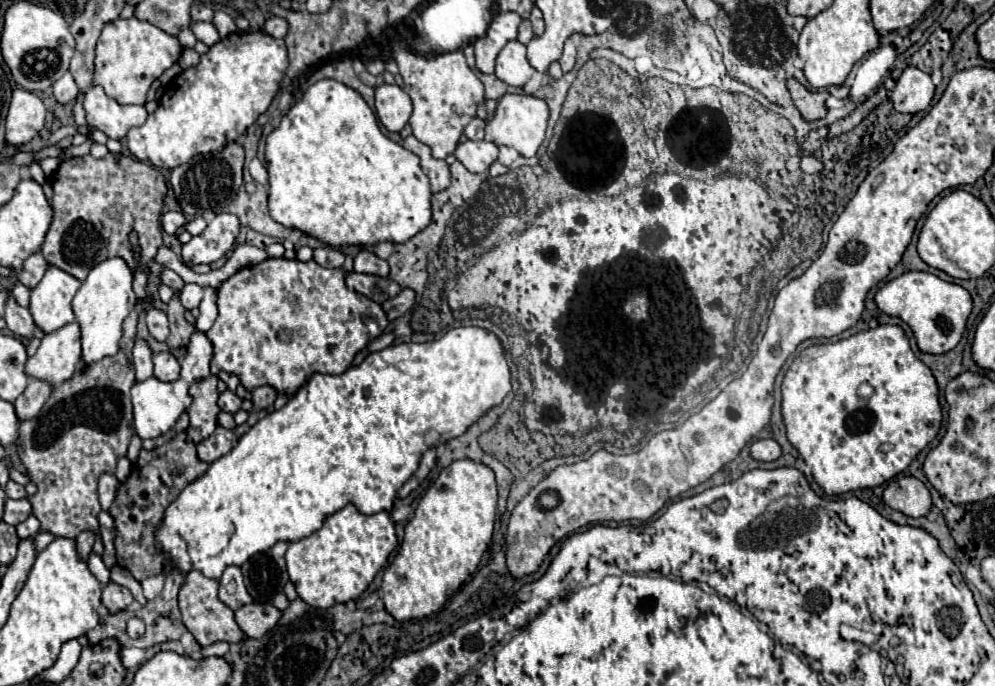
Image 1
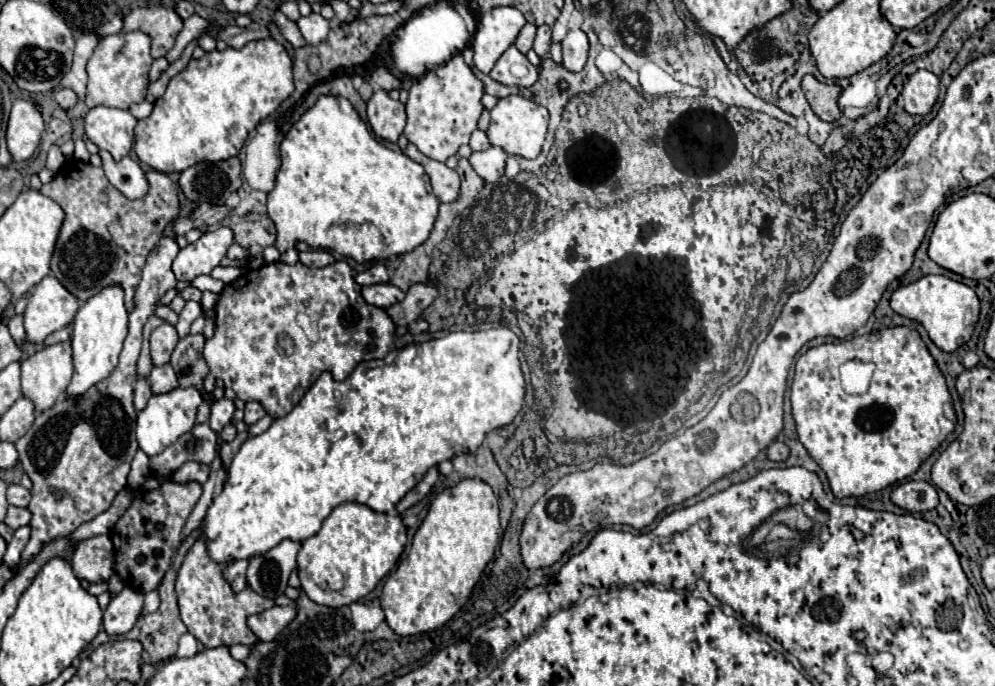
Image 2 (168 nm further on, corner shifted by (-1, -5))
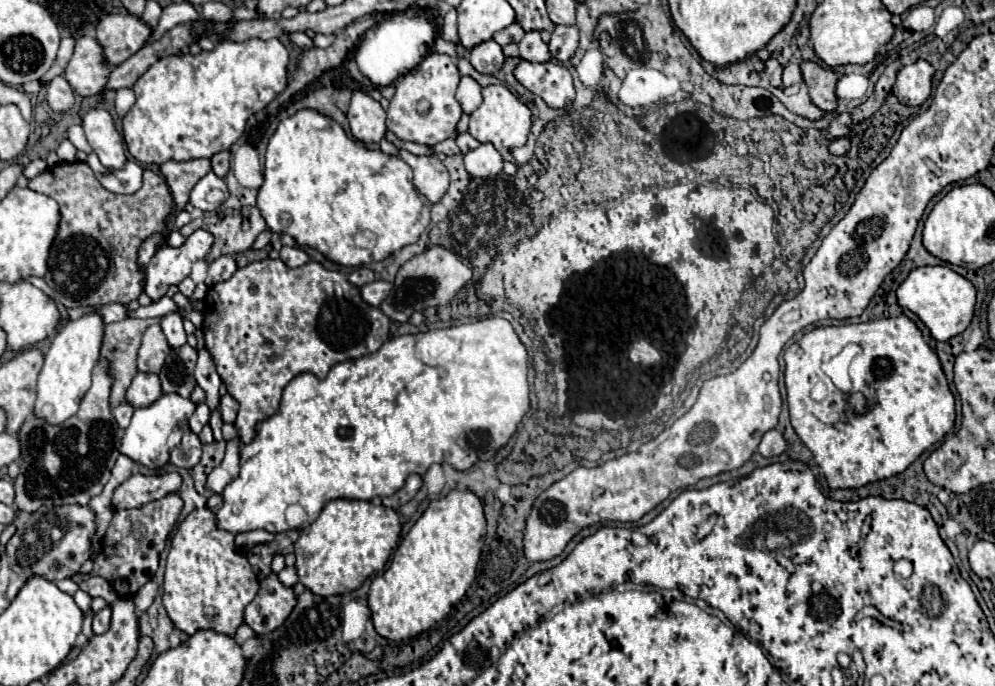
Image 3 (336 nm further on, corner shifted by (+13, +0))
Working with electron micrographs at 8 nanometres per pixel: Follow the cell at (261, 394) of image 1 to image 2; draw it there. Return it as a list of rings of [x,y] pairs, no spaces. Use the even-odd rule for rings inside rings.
[[[250,401],[250,403],[246,403],[246,409],[244,409],[244,423],[246,423],[246,425],[256,423],[256,421],[262,419],[264,415],[266,415],[266,409],[264,409],[258,401]]]

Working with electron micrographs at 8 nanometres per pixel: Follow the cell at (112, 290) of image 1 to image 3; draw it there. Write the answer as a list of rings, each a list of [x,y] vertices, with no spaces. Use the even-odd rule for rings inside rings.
[[[98,314],[82,316],[80,320],[74,320],[60,328],[56,338],[50,344],[48,354],[44,356],[44,366],[38,376],[36,392],[38,400],[34,406],[34,414],[42,418],[44,422],[50,422],[52,426],[58,422],[64,422],[66,418],[74,416],[78,412],[78,404],[86,390],[90,388],[90,376],[92,368],[96,366],[100,358],[100,344],[102,344],[102,332],[104,322]]]

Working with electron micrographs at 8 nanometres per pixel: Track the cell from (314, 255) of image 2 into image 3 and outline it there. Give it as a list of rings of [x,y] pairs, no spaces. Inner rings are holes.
[[[282,246],[280,250],[280,260],[290,266],[290,268],[298,268],[302,264],[306,264],[310,258],[302,248],[290,248],[290,246]]]

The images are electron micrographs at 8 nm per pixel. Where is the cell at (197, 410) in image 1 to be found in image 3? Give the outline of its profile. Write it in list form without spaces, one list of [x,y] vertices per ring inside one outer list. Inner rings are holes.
[[[190,430],[184,432],[182,436],[182,442],[180,446],[176,446],[170,454],[170,462],[178,468],[194,468],[198,462],[200,462],[200,456],[202,456],[202,442],[198,440],[196,434],[192,434]]]

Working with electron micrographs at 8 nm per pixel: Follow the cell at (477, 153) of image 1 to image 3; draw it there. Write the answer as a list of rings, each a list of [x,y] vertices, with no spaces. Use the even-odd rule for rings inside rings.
[[[480,144],[464,156],[464,164],[472,178],[490,178],[502,172],[504,158],[492,144]]]

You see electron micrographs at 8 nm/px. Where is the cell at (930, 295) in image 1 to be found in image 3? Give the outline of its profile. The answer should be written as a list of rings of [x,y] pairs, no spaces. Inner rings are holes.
[[[922,266],[908,274],[908,278],[898,288],[898,302],[918,314],[918,318],[928,326],[936,340],[950,340],[962,334],[974,316],[976,288],[970,280],[960,276],[948,266]]]

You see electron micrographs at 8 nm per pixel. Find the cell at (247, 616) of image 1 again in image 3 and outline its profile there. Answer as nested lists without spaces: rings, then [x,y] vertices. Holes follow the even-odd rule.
[[[272,572],[260,582],[256,598],[246,606],[244,622],[258,634],[270,634],[290,616],[296,606],[296,594],[292,588],[284,586]]]

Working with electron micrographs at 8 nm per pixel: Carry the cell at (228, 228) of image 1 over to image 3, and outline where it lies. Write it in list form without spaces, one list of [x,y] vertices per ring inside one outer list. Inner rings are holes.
[[[196,230],[180,248],[160,248],[146,268],[144,292],[158,302],[170,286],[178,286],[192,270],[192,264],[204,260],[214,236],[206,230]]]

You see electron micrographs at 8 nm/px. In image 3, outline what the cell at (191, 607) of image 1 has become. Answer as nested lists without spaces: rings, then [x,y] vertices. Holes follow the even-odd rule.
[[[190,512],[172,538],[164,574],[164,608],[174,626],[186,634],[210,628],[234,636],[236,628],[244,622],[244,608],[254,600],[259,587],[246,554],[242,554],[234,544],[234,534],[226,534],[226,530],[214,526],[214,512]],[[206,606],[216,610],[212,620],[206,618]]]

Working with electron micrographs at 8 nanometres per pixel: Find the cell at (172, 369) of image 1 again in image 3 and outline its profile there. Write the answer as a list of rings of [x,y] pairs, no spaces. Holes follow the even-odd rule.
[[[138,372],[126,392],[126,402],[132,404],[132,408],[150,406],[150,402],[156,402],[160,396],[162,396],[162,388],[158,376]]]

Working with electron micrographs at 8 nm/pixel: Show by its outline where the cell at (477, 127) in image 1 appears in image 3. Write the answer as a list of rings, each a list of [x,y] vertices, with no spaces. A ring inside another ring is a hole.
[[[468,132],[458,134],[458,136],[456,136],[456,142],[458,142],[458,146],[460,146],[462,154],[466,154],[466,152],[470,152],[470,150],[474,150],[474,148],[478,148],[478,146],[480,146],[480,142],[478,142],[478,140],[474,140]]]

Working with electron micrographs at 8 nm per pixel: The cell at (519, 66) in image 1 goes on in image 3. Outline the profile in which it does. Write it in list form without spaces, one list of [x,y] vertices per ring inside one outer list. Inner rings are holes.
[[[494,40],[480,42],[478,46],[474,46],[474,50],[468,52],[468,60],[478,72],[494,74],[494,72],[498,72],[502,68],[502,62],[504,62],[502,46],[496,44]]]

